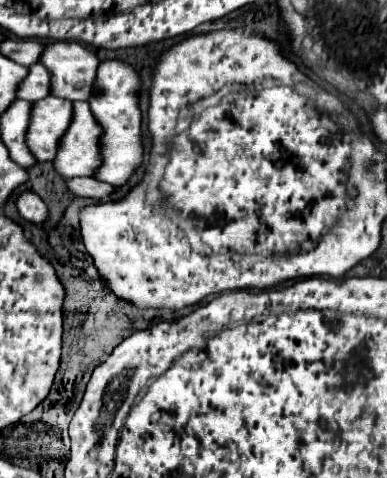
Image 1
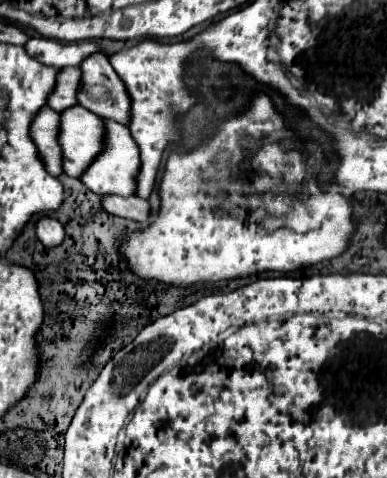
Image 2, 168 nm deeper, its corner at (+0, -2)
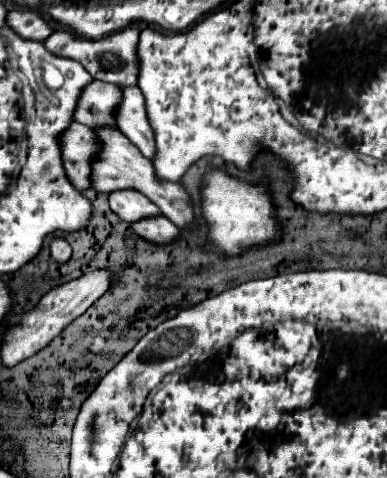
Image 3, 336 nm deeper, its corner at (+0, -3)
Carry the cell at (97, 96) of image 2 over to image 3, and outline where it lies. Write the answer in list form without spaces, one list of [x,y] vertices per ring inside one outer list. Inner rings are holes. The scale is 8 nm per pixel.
[[[124,87],[122,89],[124,99],[116,111],[116,123],[120,125],[120,131],[140,149],[140,153],[148,159],[154,159],[156,153],[156,141],[152,127],[148,125],[144,95],[138,87]]]

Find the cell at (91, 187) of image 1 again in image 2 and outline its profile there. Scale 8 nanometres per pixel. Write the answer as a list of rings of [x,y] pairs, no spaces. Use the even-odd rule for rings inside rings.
[[[100,196],[102,208],[110,214],[122,216],[122,218],[132,218],[138,222],[144,222],[148,218],[148,202],[138,198],[138,196]]]

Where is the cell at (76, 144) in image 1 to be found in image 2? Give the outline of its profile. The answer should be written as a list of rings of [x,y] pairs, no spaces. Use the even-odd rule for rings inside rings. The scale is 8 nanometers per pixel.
[[[104,120],[104,126],[108,128],[108,136],[104,136],[104,152],[92,160],[92,164],[80,174],[80,182],[90,188],[94,194],[118,194],[118,196],[130,196],[134,194],[134,176],[140,166],[140,156],[138,156],[138,146],[132,140],[128,128],[124,124]]]

